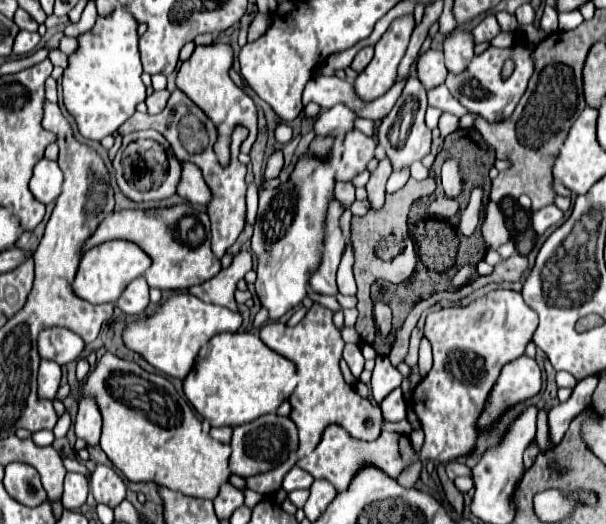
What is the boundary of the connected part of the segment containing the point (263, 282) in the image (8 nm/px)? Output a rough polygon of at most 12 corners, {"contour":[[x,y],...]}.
{"contour":[[344,105],[316,135],[338,137],[330,161],[306,155],[290,181],[260,191],[254,287],[270,321],[306,297],[334,199]]}

